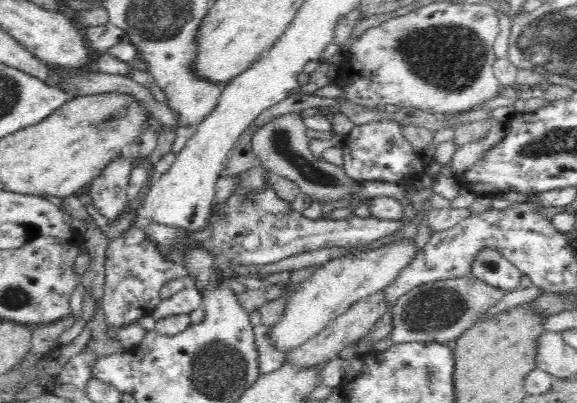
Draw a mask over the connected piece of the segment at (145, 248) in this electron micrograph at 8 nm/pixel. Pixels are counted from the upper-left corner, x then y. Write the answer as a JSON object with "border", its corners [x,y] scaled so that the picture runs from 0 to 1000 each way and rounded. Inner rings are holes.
{"border":[[[224,563],[187,605],[182,638],[180,730],[177,764],[185,814],[199,819],[258,784],[277,747],[277,720],[293,695],[319,690],[334,700],[324,658],[314,645],[289,640],[244,563]]]}

